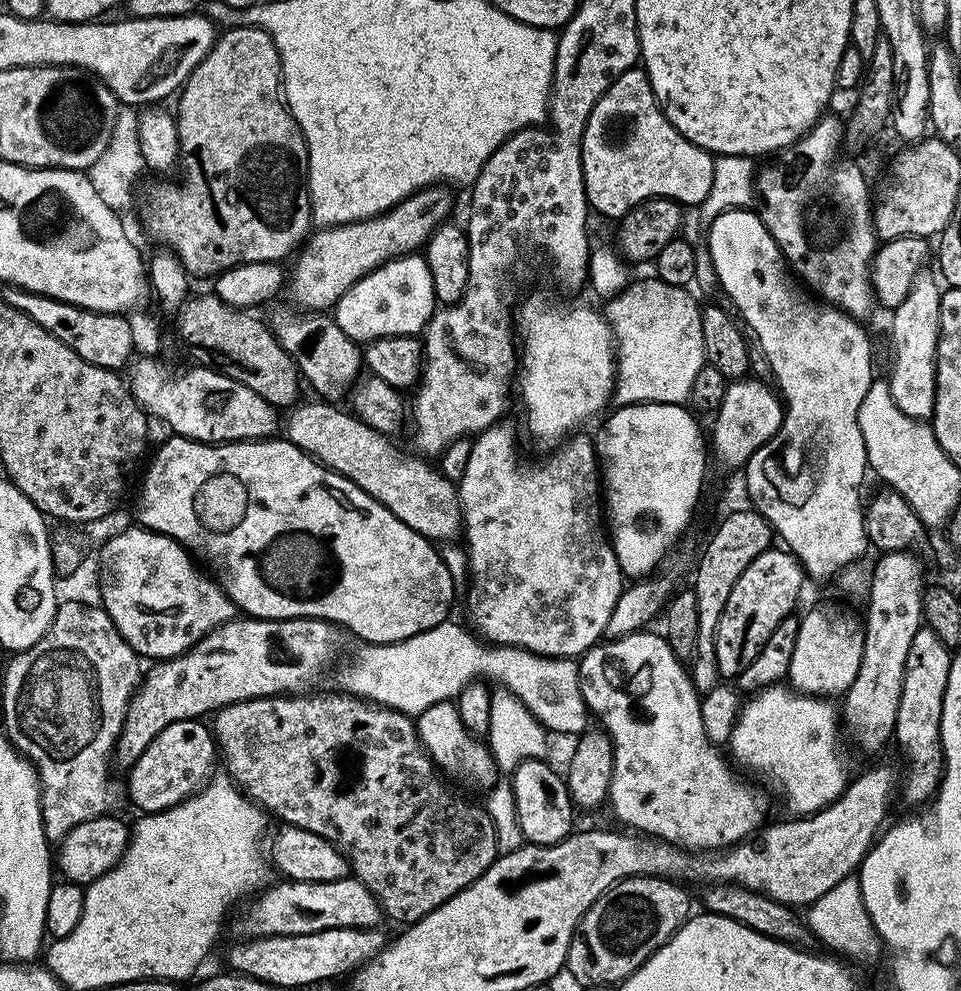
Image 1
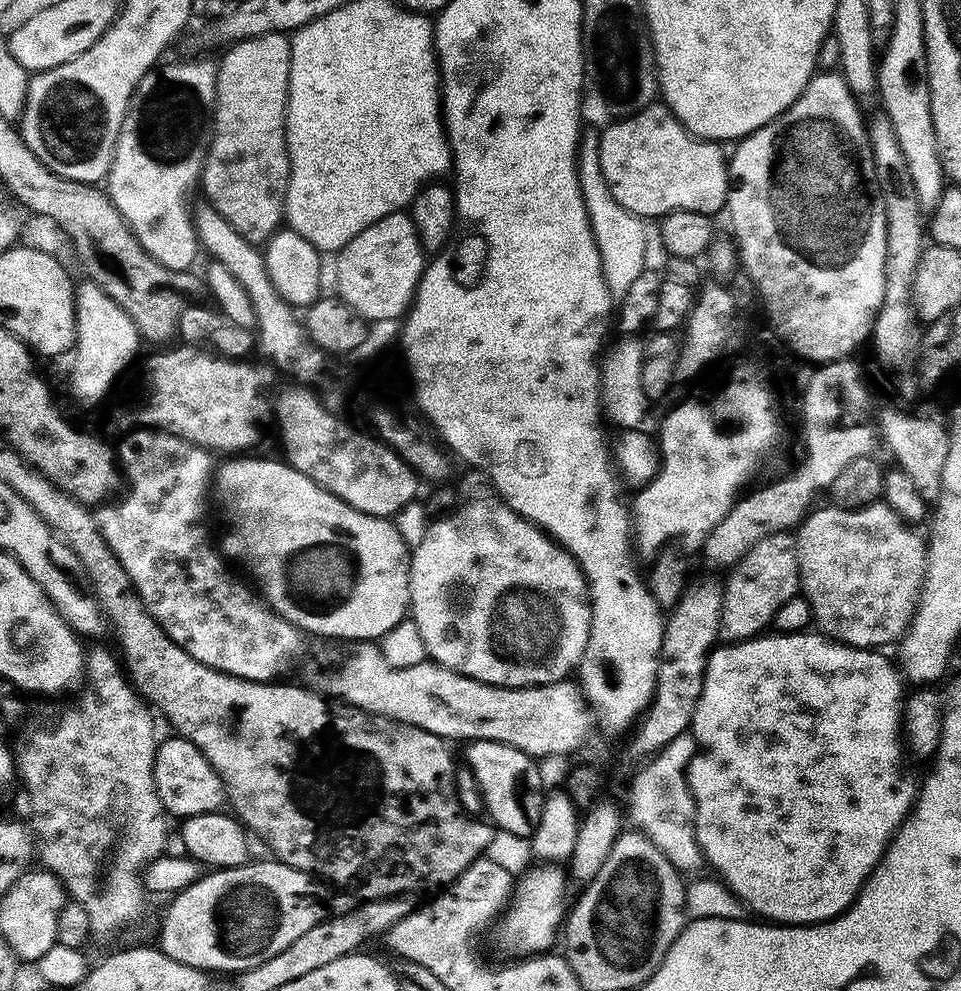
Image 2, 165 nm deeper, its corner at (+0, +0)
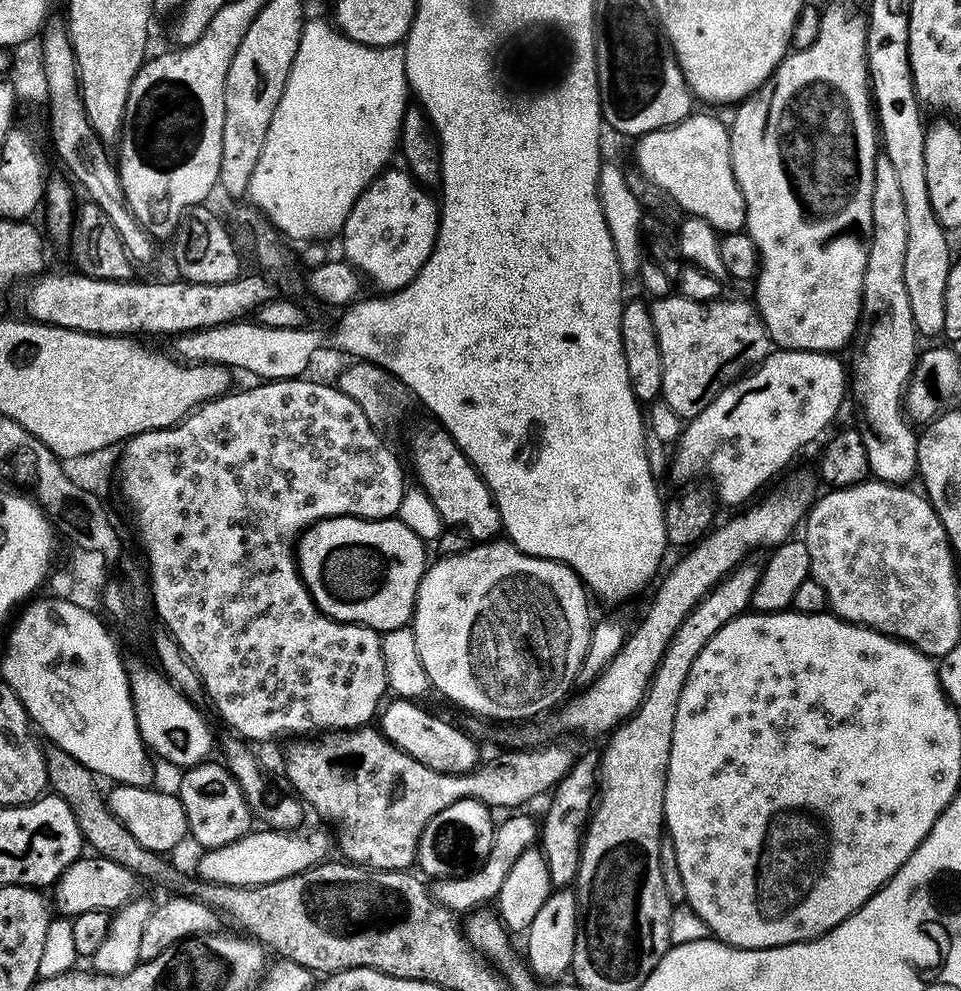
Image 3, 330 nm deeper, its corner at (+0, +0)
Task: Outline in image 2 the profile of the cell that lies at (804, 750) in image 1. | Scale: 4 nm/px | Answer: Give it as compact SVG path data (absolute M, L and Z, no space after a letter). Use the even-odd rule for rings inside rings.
M812 630L768 635L725 643L725 648L717 647L710 657L704 696L696 708L690 729L698 745L687 775L696 799L697 842L707 867L717 872L713 873L729 892L744 901L744 907L749 913L756 915L757 912L761 921L773 924L815 926L826 920L835 920L852 907L864 883L883 860L884 851L892 843L892 837L903 828L904 821L918 799L918 784L904 773L906 740L902 733L905 731L906 680L901 669L893 661L892 665L880 650L837 644Z

